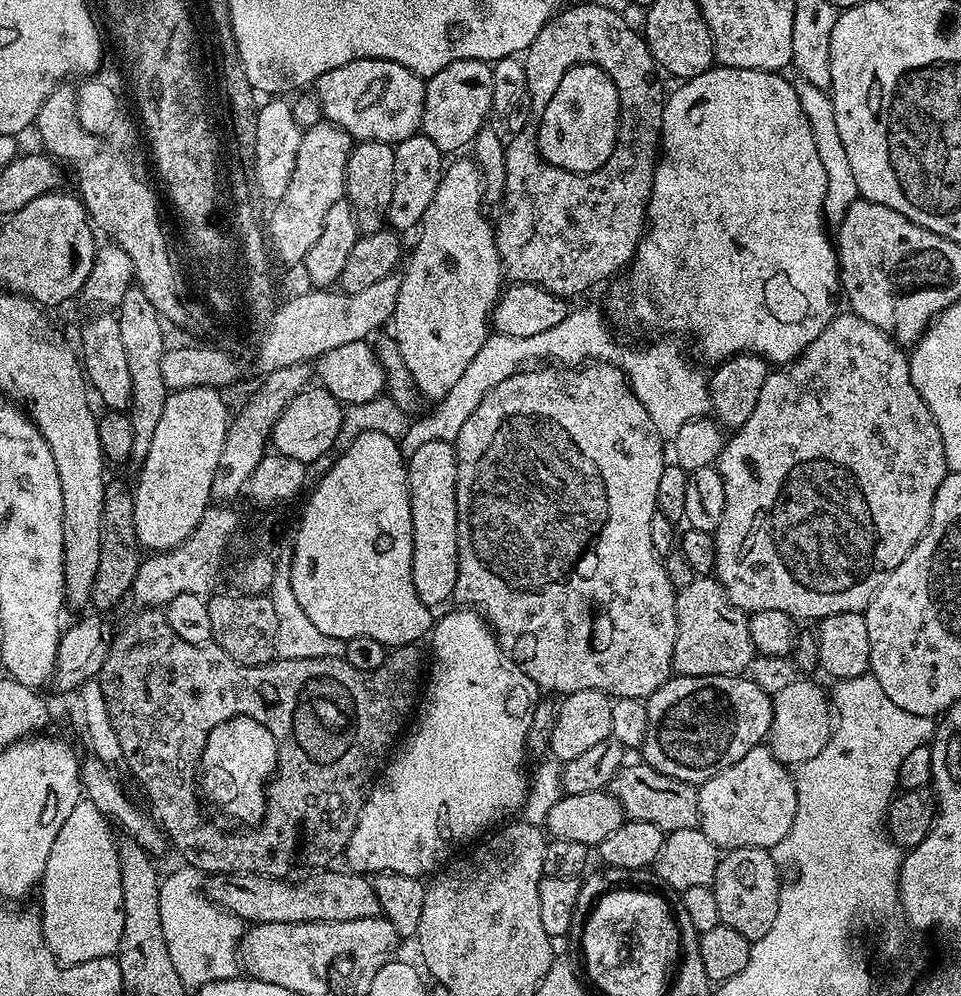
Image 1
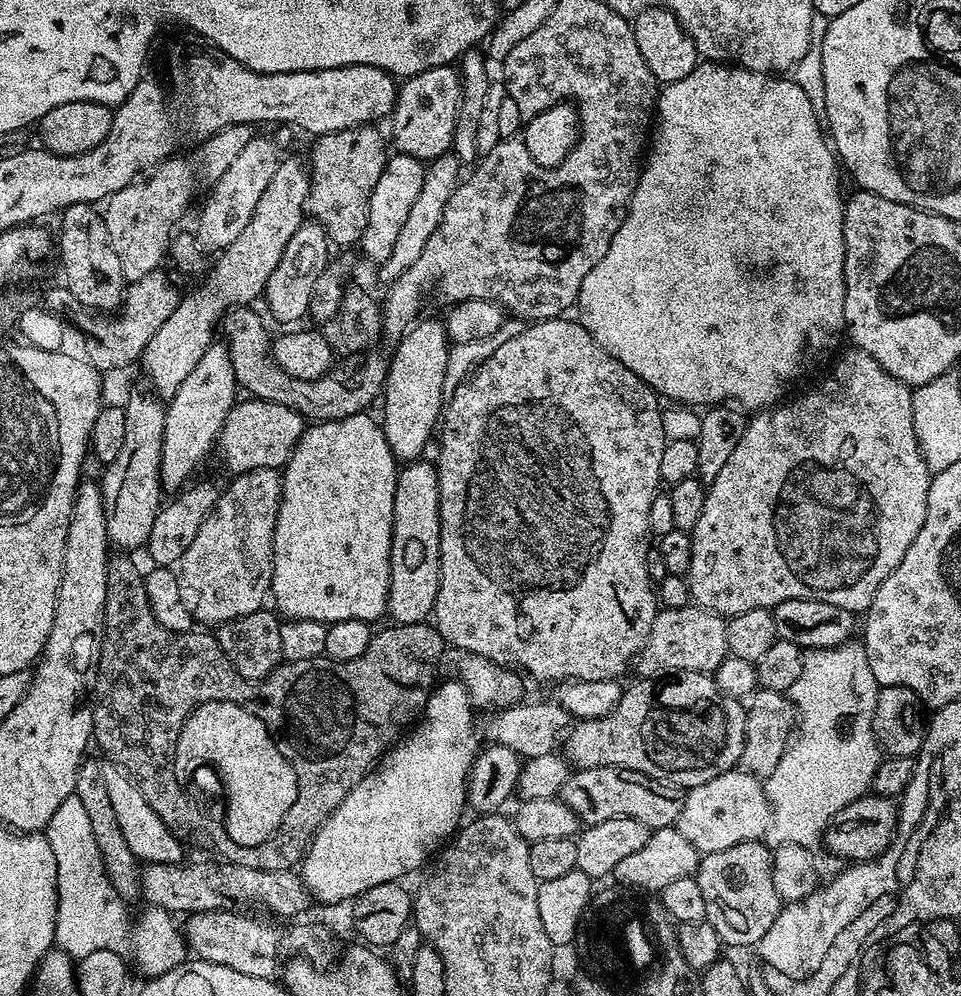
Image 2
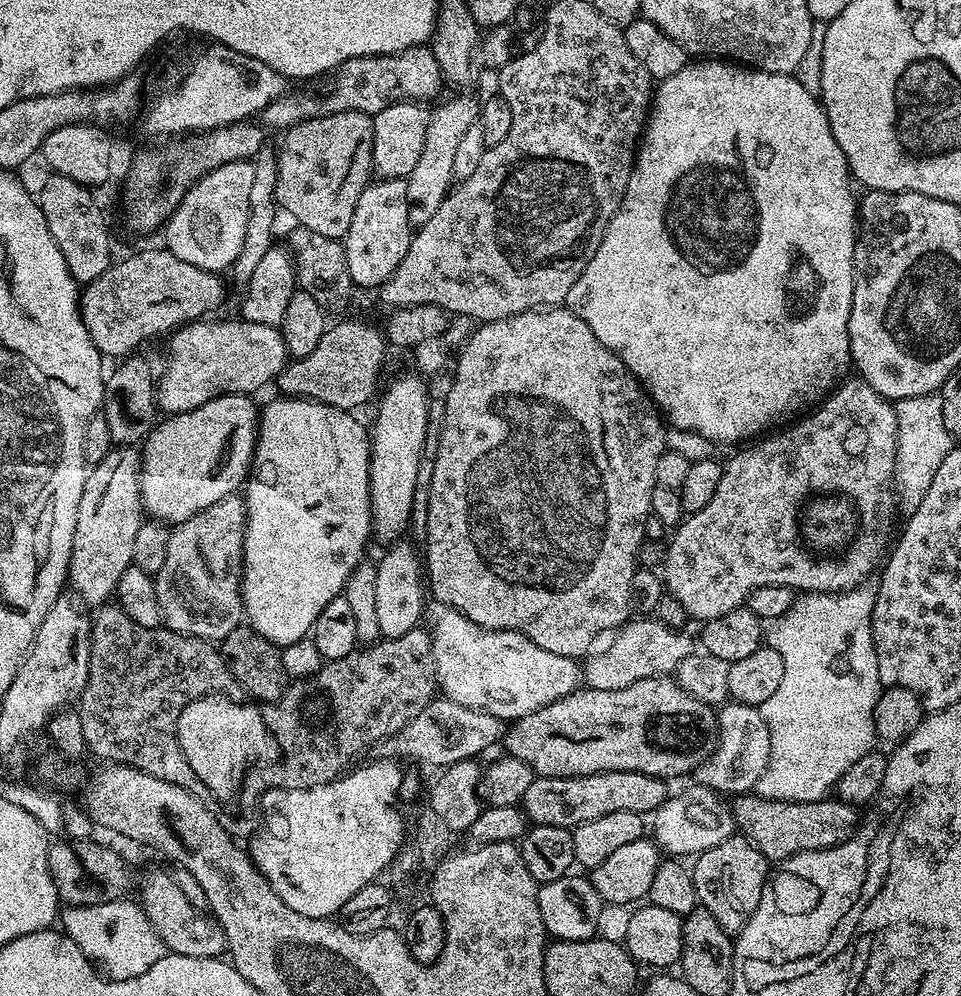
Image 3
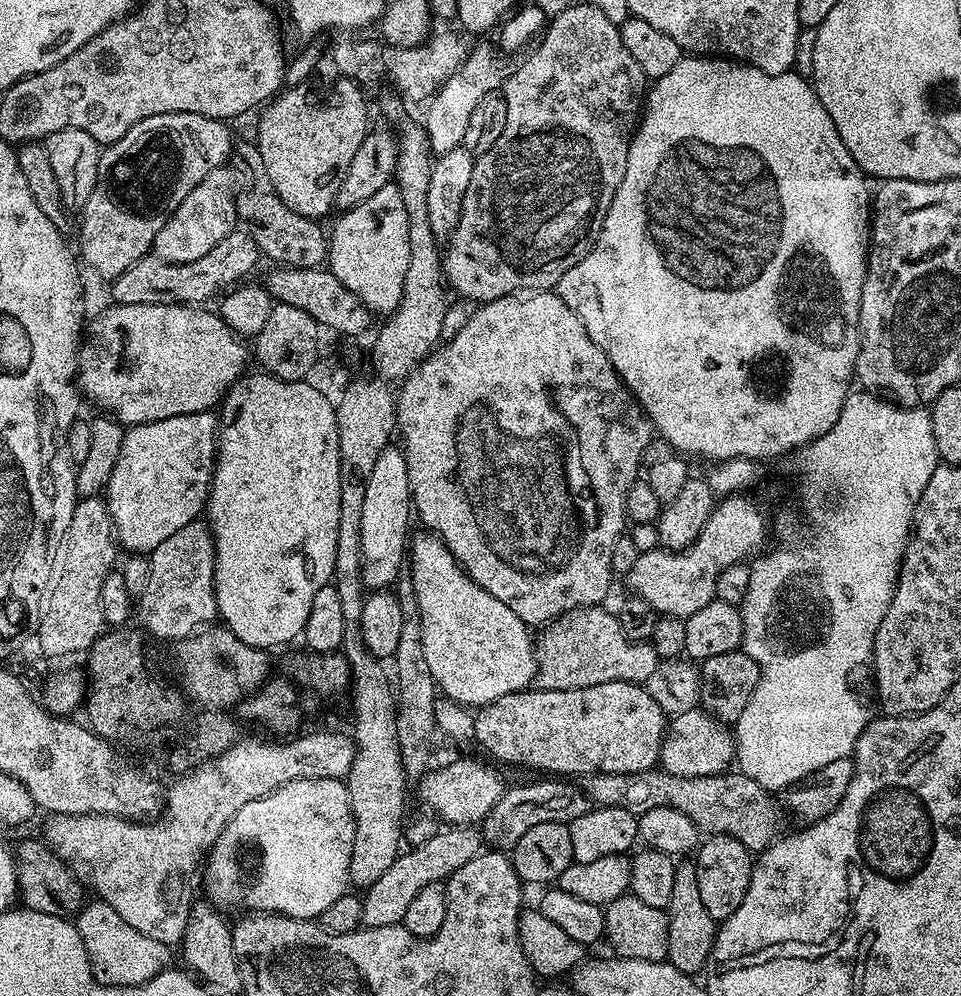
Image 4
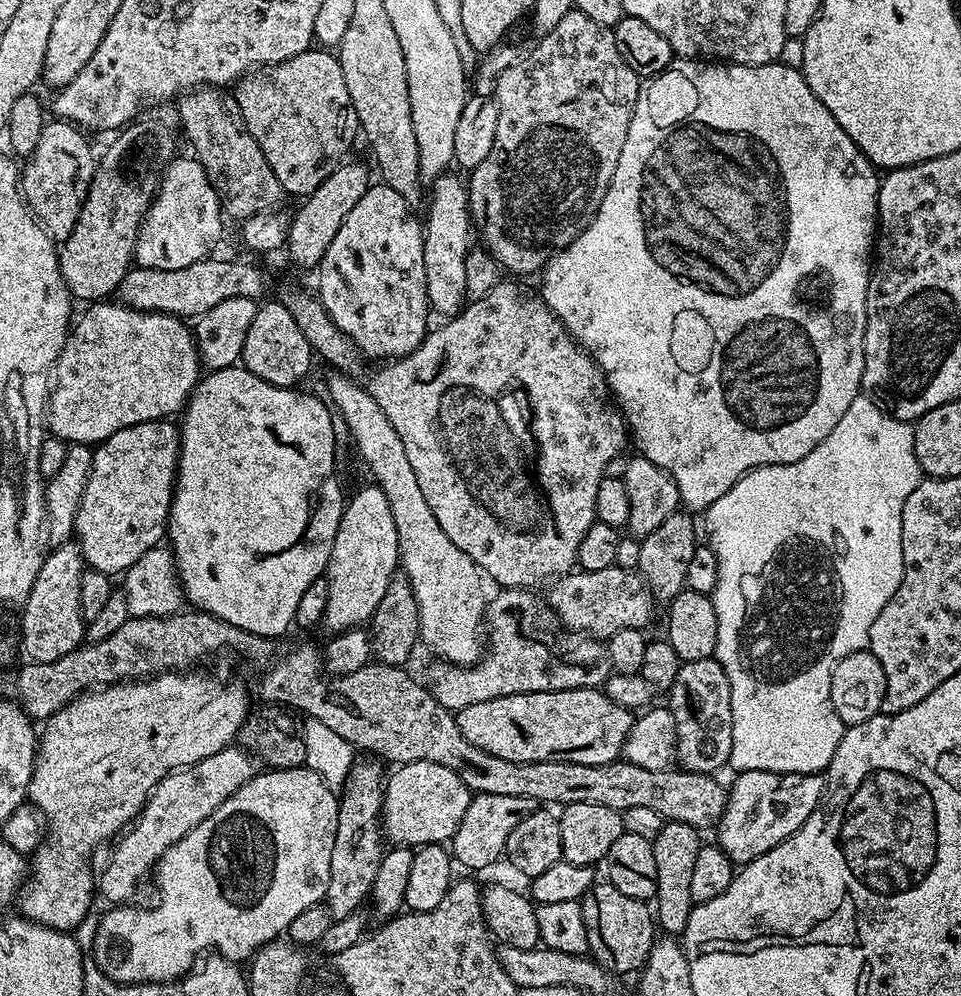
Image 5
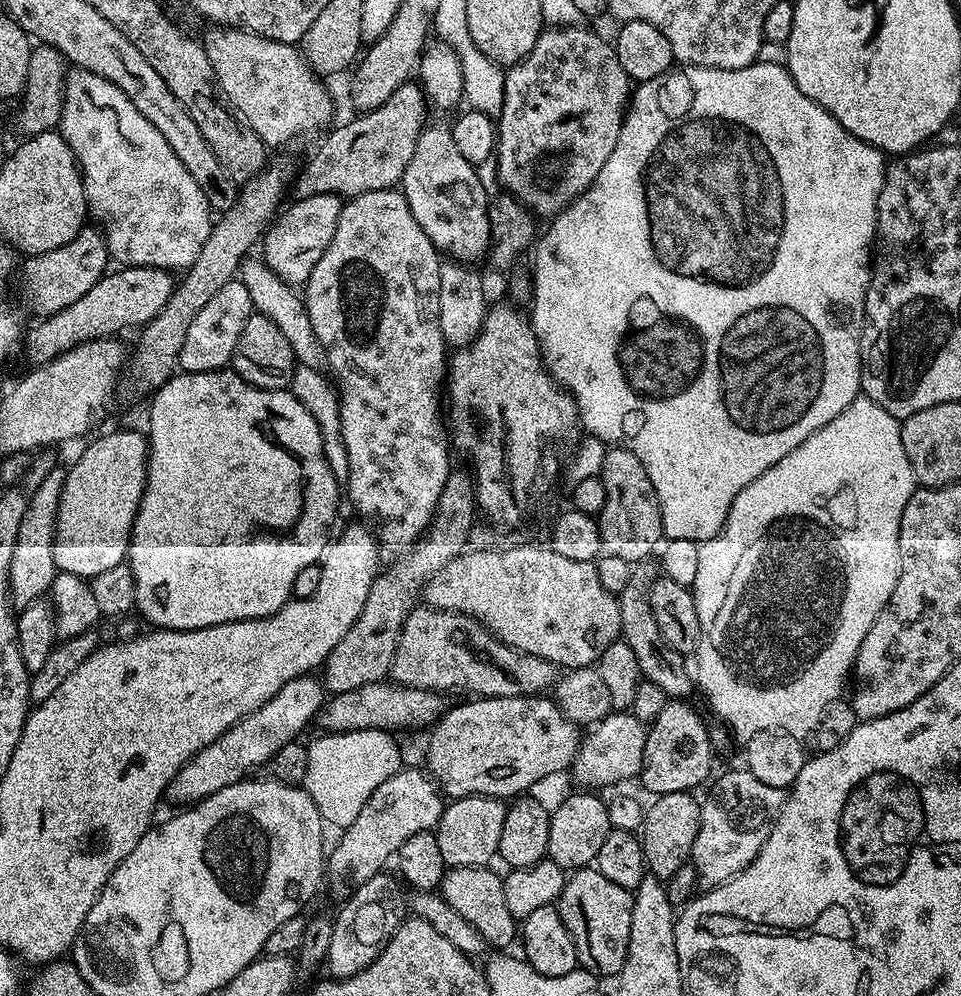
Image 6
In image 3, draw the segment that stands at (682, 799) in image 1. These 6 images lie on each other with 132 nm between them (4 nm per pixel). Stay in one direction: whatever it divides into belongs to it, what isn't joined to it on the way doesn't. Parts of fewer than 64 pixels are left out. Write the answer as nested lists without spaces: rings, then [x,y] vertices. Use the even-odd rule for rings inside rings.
[[[599,772],[589,776],[536,776],[530,782],[522,801],[522,811],[533,825],[558,826],[569,830],[582,822],[591,822],[593,818],[603,818],[605,814],[614,814],[614,810],[630,810],[641,814],[651,814],[662,802],[667,800],[670,789],[659,776],[641,772]]]

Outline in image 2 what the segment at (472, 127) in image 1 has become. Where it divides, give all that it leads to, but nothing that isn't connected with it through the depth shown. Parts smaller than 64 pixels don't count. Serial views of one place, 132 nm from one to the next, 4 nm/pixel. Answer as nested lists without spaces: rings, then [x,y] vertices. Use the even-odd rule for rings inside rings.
[[[443,64],[442,66],[434,66],[430,70],[422,70],[422,74],[414,74],[413,76],[407,77],[399,85],[398,93],[396,96],[396,105],[392,107],[392,115],[390,117],[390,123],[392,123],[392,140],[396,143],[394,146],[396,152],[405,152],[407,156],[413,156],[419,160],[425,162],[431,162],[436,159],[438,156],[447,156],[449,155],[450,149],[453,147],[452,139],[455,134],[455,124],[456,119],[459,117],[459,112],[461,108],[462,101],[462,83],[461,83],[461,74],[455,67]]]

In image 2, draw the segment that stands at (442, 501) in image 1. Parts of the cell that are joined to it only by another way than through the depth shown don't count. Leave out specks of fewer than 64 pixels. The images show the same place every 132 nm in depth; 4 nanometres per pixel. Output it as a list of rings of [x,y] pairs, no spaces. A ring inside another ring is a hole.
[[[417,458],[396,473],[394,522],[390,546],[387,615],[398,624],[423,624],[438,598],[440,577],[440,483],[435,463]]]

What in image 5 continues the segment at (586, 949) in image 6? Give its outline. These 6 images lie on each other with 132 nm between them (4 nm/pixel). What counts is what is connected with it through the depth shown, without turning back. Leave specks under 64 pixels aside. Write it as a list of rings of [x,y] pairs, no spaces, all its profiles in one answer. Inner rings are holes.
[[[597,882],[579,901],[582,919],[586,921],[588,951],[609,974],[616,972],[639,973],[658,938],[658,924],[654,912],[643,900],[623,896],[614,885]]]

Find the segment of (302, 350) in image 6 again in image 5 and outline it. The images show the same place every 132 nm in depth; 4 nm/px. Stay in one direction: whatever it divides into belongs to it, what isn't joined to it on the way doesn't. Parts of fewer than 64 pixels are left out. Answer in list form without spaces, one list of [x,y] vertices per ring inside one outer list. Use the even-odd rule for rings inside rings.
[[[332,374],[328,380],[327,399],[348,427],[348,435],[362,459],[372,471],[371,479],[386,494],[390,502],[390,514],[394,514],[394,526],[398,530],[400,564],[403,575],[414,590],[420,615],[420,640],[437,652],[441,661],[449,664],[471,666],[482,655],[482,625],[486,620],[486,595],[480,581],[481,569],[438,526],[434,510],[426,502],[406,458],[406,446],[390,426],[390,418],[382,414],[382,406],[374,402],[363,383],[347,374]]]

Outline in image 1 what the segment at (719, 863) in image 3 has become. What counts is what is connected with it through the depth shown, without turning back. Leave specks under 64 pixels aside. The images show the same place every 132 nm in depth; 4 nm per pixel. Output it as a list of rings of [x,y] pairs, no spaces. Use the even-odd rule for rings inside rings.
[[[734,848],[720,857],[720,865],[711,885],[718,901],[721,924],[738,930],[746,939],[761,940],[778,918],[782,881],[771,851],[766,848]]]

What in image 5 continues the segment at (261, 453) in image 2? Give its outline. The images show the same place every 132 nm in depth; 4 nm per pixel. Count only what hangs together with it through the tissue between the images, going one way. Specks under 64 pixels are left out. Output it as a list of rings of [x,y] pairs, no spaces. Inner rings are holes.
[[[168,418],[138,422],[110,434],[110,438],[95,445],[90,478],[76,511],[74,529],[80,553],[91,571],[123,574],[142,558],[142,554],[146,554],[146,550],[157,547],[165,539],[172,493],[176,490],[176,463],[180,460],[180,429],[172,423]]]

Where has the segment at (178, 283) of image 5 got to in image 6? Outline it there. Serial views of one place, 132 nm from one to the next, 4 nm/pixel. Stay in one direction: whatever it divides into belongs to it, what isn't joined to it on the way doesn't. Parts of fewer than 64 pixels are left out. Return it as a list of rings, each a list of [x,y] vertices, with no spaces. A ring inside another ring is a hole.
[[[121,267],[120,272],[109,271],[78,302],[58,310],[52,316],[45,316],[36,329],[27,333],[22,344],[22,352],[28,355],[29,365],[39,366],[58,358],[63,352],[85,344],[87,340],[102,340],[115,337],[123,328],[139,330],[149,324],[156,315],[170,302],[177,281],[167,268]]]

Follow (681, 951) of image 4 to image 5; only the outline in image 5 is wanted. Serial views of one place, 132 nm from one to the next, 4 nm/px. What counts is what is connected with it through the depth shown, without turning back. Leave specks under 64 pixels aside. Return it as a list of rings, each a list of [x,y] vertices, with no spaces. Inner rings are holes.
[[[667,821],[657,836],[652,839],[654,867],[658,870],[658,882],[654,897],[654,916],[659,927],[667,935],[676,938],[681,935],[690,918],[694,901],[690,894],[690,882],[694,879],[694,861],[702,843],[701,833],[686,822]]]

